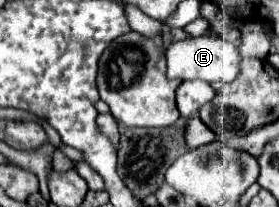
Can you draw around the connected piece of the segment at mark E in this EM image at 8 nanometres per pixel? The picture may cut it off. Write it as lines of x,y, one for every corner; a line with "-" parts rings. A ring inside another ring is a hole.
202,35
202,37
188,37
184,41
176,41
166,51
168,59
168,77
172,79
202,79
208,83
216,81
234,81
240,75
240,53
238,45
224,41
218,35

